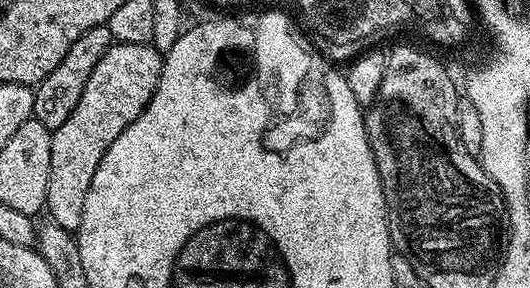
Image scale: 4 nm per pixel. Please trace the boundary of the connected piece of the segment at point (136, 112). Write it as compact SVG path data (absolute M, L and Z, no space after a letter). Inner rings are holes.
M113 42L106 49L102 61L94 65L94 73L90 73L90 81L86 81L86 89L82 89L82 97L78 97L74 113L70 113L66 122L52 132L46 208L51 222L67 231L79 232L90 181L94 181L94 173L98 173L98 165L102 165L106 149L114 145L116 138L146 109L150 97L154 97L163 64L163 54L151 43L126 45Z

